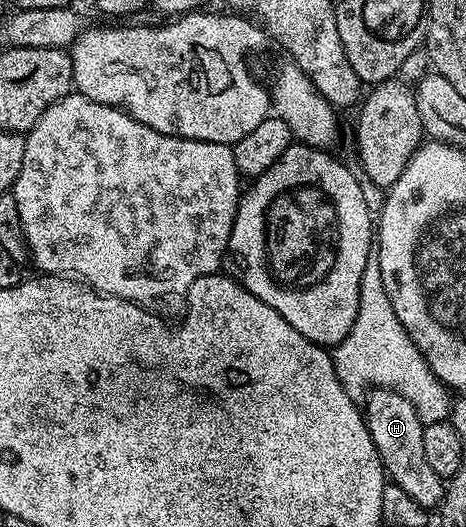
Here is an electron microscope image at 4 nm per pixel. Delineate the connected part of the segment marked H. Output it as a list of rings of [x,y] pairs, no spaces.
[[[386,387],[372,388],[365,401],[365,424],[369,427],[371,441],[375,441],[375,449],[379,453],[381,464],[385,466],[386,476],[421,507],[436,508],[445,498],[447,483],[439,477],[439,473],[435,473],[435,469],[431,469],[431,465],[427,465],[427,457],[423,453],[426,424],[422,423],[421,414],[415,405],[411,405],[411,401],[407,401],[407,397]]]

